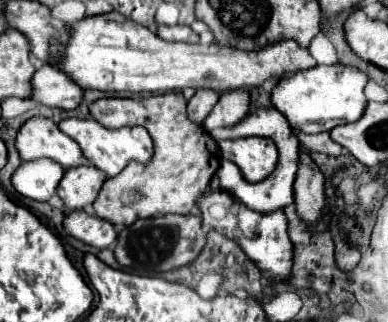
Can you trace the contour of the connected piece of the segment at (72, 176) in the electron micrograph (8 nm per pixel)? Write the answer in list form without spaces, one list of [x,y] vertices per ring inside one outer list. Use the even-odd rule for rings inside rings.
[[[81,165],[65,171],[57,195],[63,199],[63,213],[85,211],[95,203],[107,175],[99,173],[93,165]]]

